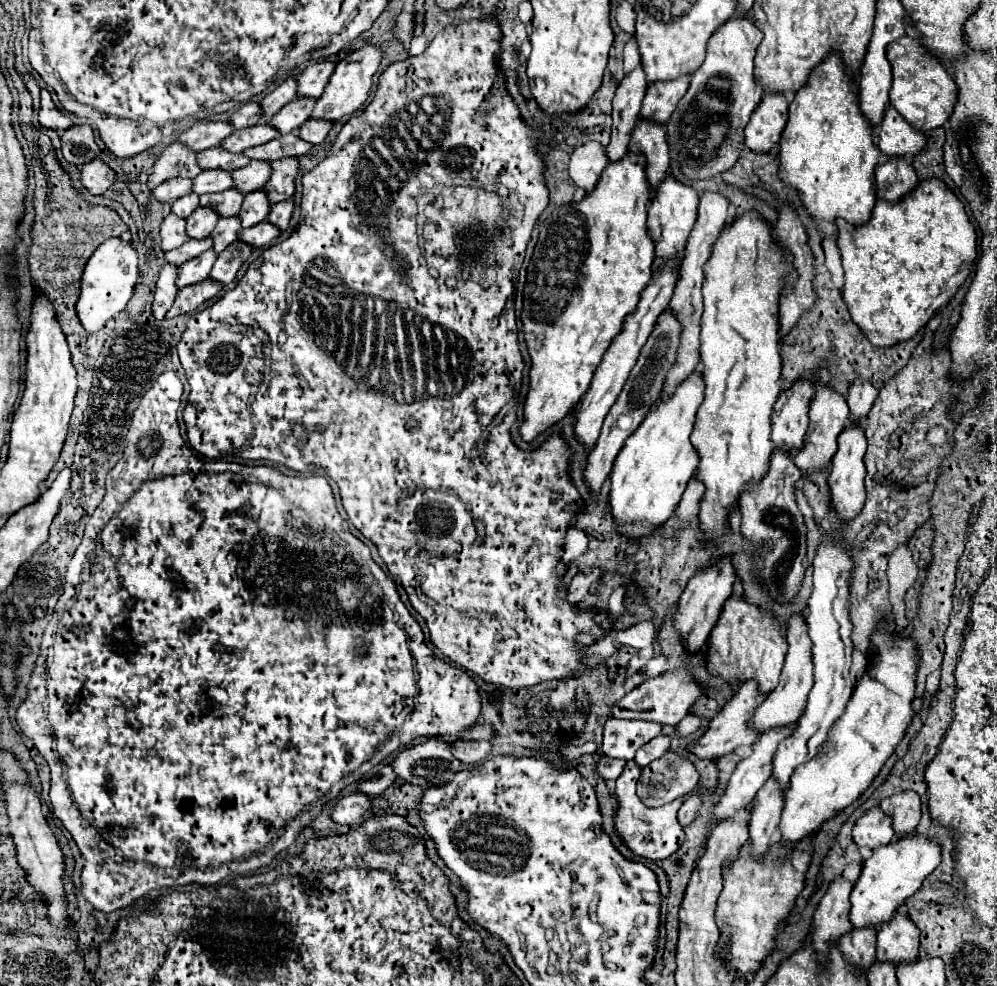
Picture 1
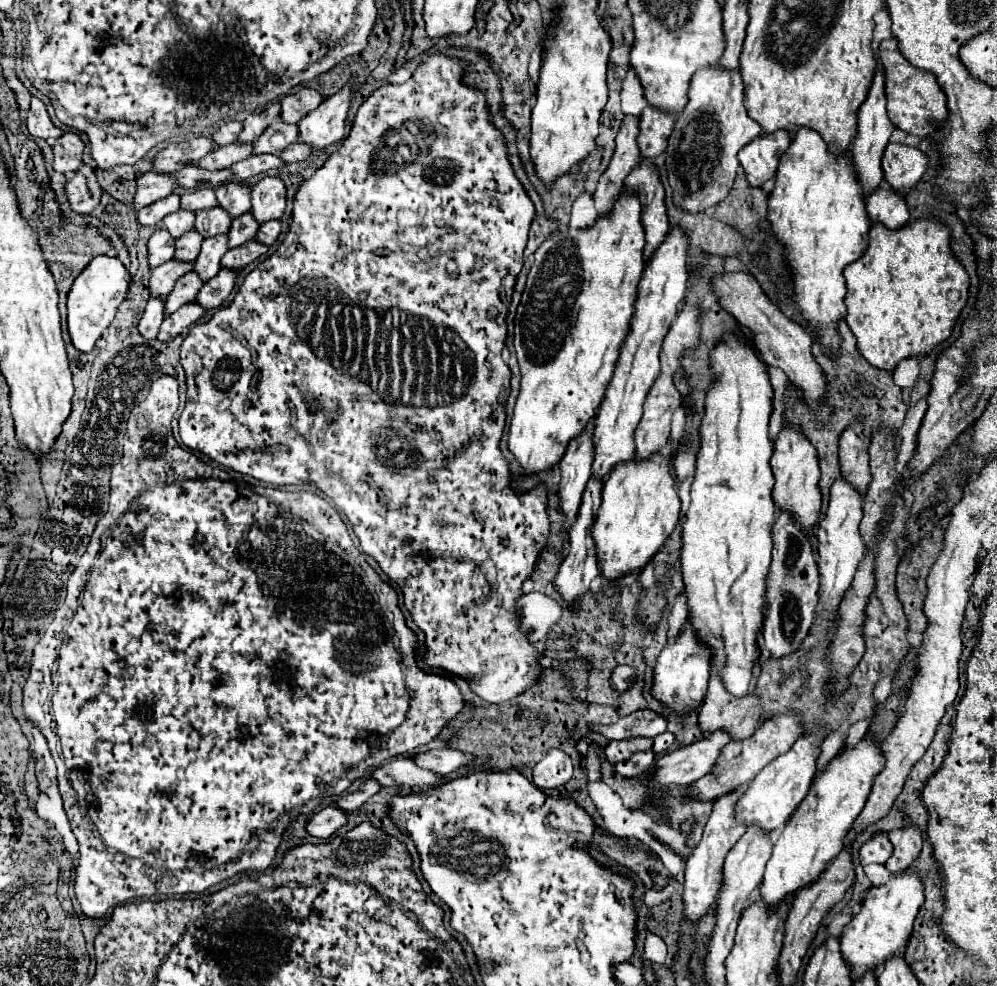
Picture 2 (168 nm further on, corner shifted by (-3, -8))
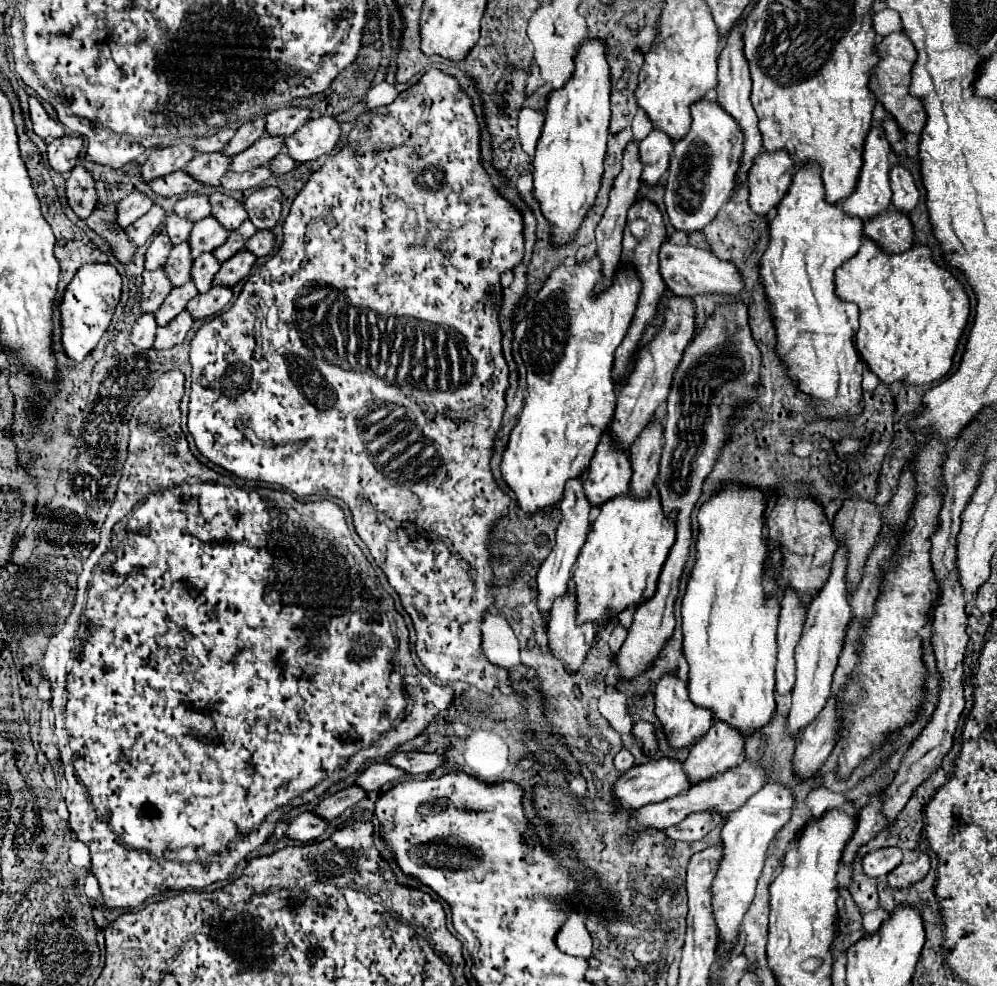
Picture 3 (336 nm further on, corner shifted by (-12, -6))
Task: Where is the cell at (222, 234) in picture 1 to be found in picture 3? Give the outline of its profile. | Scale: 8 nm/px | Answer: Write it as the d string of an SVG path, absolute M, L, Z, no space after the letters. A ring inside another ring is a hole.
M208 253L208 255L200 255L194 265L192 265L192 281L198 289L198 293L204 293L212 287L212 275L216 275L216 271L220 269L218 259Z

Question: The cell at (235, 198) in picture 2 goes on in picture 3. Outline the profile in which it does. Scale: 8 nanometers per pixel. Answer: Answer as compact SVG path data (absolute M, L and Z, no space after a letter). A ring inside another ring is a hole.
M214 193L210 195L210 205L212 205L212 217L226 229L226 231L234 231L238 229L248 215L244 215L244 205L234 201L232 197L224 195L224 193Z

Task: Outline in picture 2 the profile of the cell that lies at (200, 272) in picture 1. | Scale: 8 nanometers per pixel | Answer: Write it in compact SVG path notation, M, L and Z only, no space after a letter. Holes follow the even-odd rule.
M189 271L183 277L179 277L171 295L167 295L165 299L165 315L177 311L185 303L195 301L201 287L203 287L203 279L195 271Z

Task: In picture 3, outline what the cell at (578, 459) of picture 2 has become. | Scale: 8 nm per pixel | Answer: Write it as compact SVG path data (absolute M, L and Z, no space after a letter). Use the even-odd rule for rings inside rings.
M574 479L572 483L568 483L566 487L566 495L560 503L560 511L562 511L562 521L558 525L556 531L556 545L552 549L552 553L546 557L546 561L540 565L538 569L538 611L544 619L544 625L548 625L548 613L554 605L554 599L562 597L566 593L566 583L572 577L572 565L576 563L576 555L580 553L580 547L584 545L584 539L588 535L588 501L584 499L584 487L582 487L582 479Z

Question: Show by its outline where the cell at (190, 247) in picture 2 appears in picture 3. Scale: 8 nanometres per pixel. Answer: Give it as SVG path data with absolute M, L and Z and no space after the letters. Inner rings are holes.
M180 243L176 247L170 249L170 255L164 263L164 273L168 275L172 287L180 287L184 283L188 283L188 275L192 269L192 257L190 257L190 247L188 243Z

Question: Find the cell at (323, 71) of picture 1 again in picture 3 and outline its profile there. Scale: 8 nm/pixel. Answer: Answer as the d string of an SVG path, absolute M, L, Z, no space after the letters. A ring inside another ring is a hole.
M276 109L266 115L266 131L272 137L288 137L310 117L310 109Z

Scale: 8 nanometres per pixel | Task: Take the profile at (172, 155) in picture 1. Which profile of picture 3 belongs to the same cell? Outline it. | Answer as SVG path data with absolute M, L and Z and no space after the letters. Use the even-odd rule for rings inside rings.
M130 193L116 203L116 225L126 229L138 217L142 217L152 207L152 201L144 193Z

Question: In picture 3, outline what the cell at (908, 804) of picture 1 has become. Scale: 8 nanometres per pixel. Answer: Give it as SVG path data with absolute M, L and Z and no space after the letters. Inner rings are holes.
M918 853L918 861L914 863L900 863L892 873L888 873L888 885L892 889L904 889L910 887L926 877L930 869L930 859L922 853Z

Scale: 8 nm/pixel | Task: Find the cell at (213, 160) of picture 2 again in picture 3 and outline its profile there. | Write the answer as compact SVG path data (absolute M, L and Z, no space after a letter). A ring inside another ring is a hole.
M216 153L216 155L196 155L196 159L190 159L190 163L186 163L184 171L204 183L204 185L214 185L218 187L220 185L220 177L228 171L228 163L230 163L232 157L226 157L222 153Z

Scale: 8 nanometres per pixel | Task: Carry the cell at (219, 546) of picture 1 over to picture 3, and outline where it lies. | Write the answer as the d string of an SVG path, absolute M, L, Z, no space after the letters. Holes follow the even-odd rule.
M168 371L164 373L164 377L160 377L154 383L152 393L148 393L134 407L134 413L128 421L128 427L130 427L128 459L124 463L122 479L118 481L115 501L100 529L100 543L92 549L90 557L84 561L84 569L78 577L78 593L76 593L74 609L70 617L66 619L62 631L50 639L46 655L43 657L42 676L52 687L51 708L55 715L54 735L56 747L60 751L60 761L64 765L64 779L66 779L64 801L70 813L68 823L72 831L76 833L76 839L88 845L92 855L92 873L100 883L106 905L112 909L140 907L148 897L162 893L162 889L172 889L172 891L182 891L188 887L202 889L210 883L228 879L230 871L240 859L244 859L250 851L266 843L272 831L272 825L268 823L264 827L262 821L268 813L272 813L276 807L286 805L290 799L302 795L304 791L316 787L322 779L326 779L338 767L348 763L348 759L356 755L360 749L364 749L362 755L366 755L366 761L374 757L394 755L402 743L418 737L428 727L428 723L432 721L436 713L446 711L454 697L454 691L448 685L434 683L432 679L422 675L410 661L406 661L410 675L402 679L392 655L396 651L396 641L400 643L400 651L408 649L406 623L398 611L388 611L396 625L396 635L392 633L390 619L380 599L376 599L376 597L384 597L386 593L378 583L374 567L366 561L360 547L352 541L346 519L344 519L344 511L330 499L302 503L284 491L270 491L270 489L244 491L238 487L204 483L204 463L200 463L190 453L186 435L180 429L182 395L184 395L182 371Z

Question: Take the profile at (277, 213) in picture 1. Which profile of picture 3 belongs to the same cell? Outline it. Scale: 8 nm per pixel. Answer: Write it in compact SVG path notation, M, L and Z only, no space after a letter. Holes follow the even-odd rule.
M256 231L246 241L246 251L250 251L256 257L266 257L274 245L274 235L270 231Z

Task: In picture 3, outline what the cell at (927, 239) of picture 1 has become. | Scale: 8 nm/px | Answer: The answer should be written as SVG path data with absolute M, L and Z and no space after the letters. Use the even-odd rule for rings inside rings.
M896 211L878 215L876 219L864 223L864 237L868 239L864 239L860 251L836 269L836 297L856 303L860 309L860 329L856 333L856 349L860 357L864 359L866 367L876 373L878 379L886 385L894 381L902 381L906 385L926 385L942 379L952 367L952 357L970 313L970 303L964 287L952 277L950 271L940 269L932 261L928 247L912 247L914 233L908 215L896 215Z

